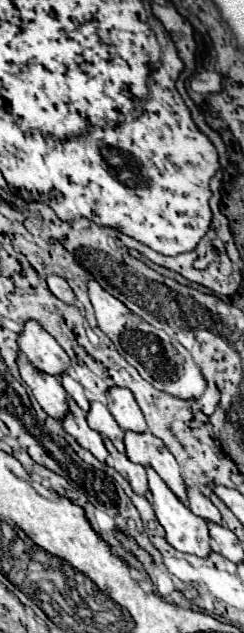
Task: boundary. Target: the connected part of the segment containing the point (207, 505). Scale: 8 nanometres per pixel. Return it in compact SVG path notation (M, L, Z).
M188 490L188 500L190 500L190 510L208 520L208 522L214 522L214 524L222 524L222 516L218 512L218 508L206 498L206 496L200 496L200 492L196 490Z

